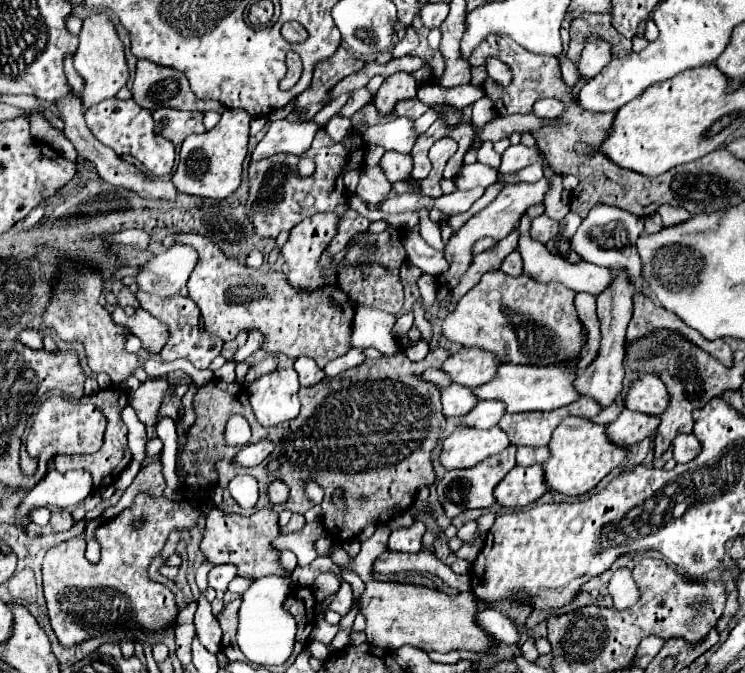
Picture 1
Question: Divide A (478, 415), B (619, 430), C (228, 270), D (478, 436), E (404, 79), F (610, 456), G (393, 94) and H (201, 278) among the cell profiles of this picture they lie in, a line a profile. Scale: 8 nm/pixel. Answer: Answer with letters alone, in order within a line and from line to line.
A
B
C H
D
E G
F

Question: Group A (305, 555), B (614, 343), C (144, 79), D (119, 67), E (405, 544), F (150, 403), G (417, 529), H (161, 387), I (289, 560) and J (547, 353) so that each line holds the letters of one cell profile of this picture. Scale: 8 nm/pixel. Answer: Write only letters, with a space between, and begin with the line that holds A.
A
B
C
D
E G
F H
I
J

